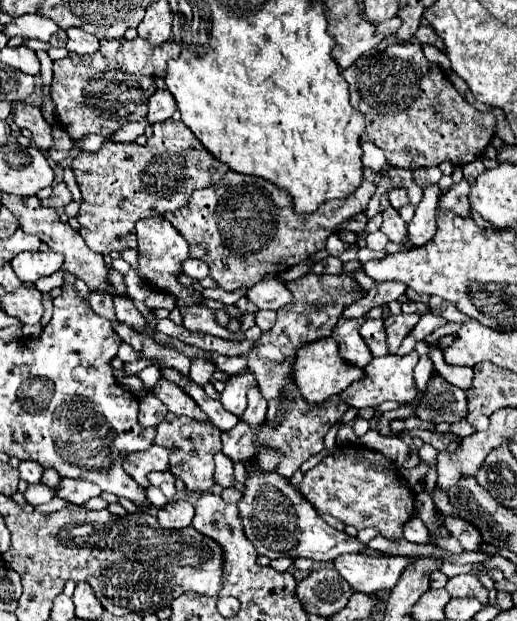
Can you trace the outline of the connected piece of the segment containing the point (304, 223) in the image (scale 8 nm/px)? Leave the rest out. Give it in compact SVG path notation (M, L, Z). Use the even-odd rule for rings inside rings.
M229 170L215 186L195 190L191 202L183 210L167 212L163 218L187 240L191 258L209 264L209 276L219 288L237 290L261 282L265 274L281 274L323 250L329 234L335 234L343 222L367 210L375 190L375 184L363 180L351 196L325 202L311 214L297 214L293 198L285 188L259 176Z

